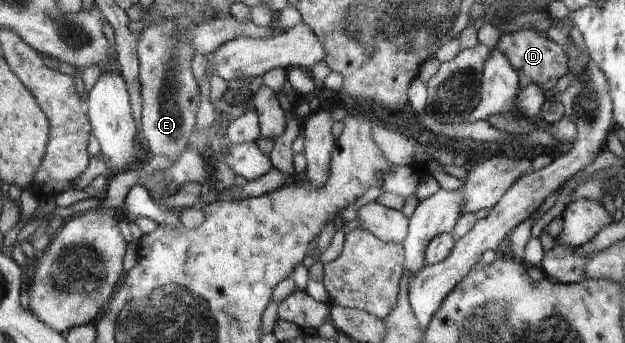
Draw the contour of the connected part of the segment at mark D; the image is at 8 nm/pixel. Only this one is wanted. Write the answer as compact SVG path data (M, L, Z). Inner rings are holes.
M518 29L512 34L502 34L496 48L503 52L511 66L518 72L519 84L522 88L537 83L547 91L548 88L552 88L558 82L558 78L562 78L566 74L566 54L564 54L564 50L556 42L547 38L543 32L535 32L532 29Z

